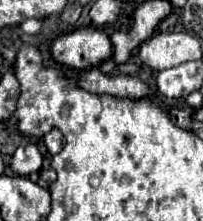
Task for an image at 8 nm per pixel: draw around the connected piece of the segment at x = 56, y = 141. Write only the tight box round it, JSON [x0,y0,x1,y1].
[44,129,64,155]

